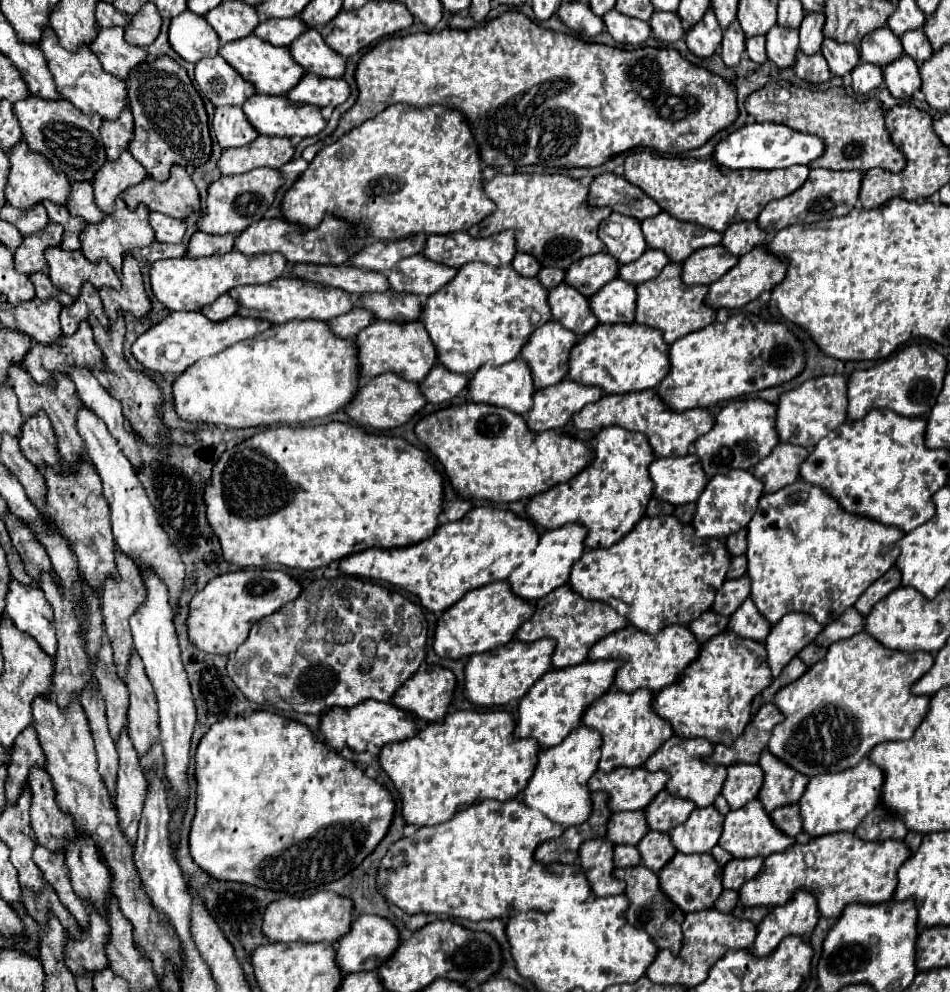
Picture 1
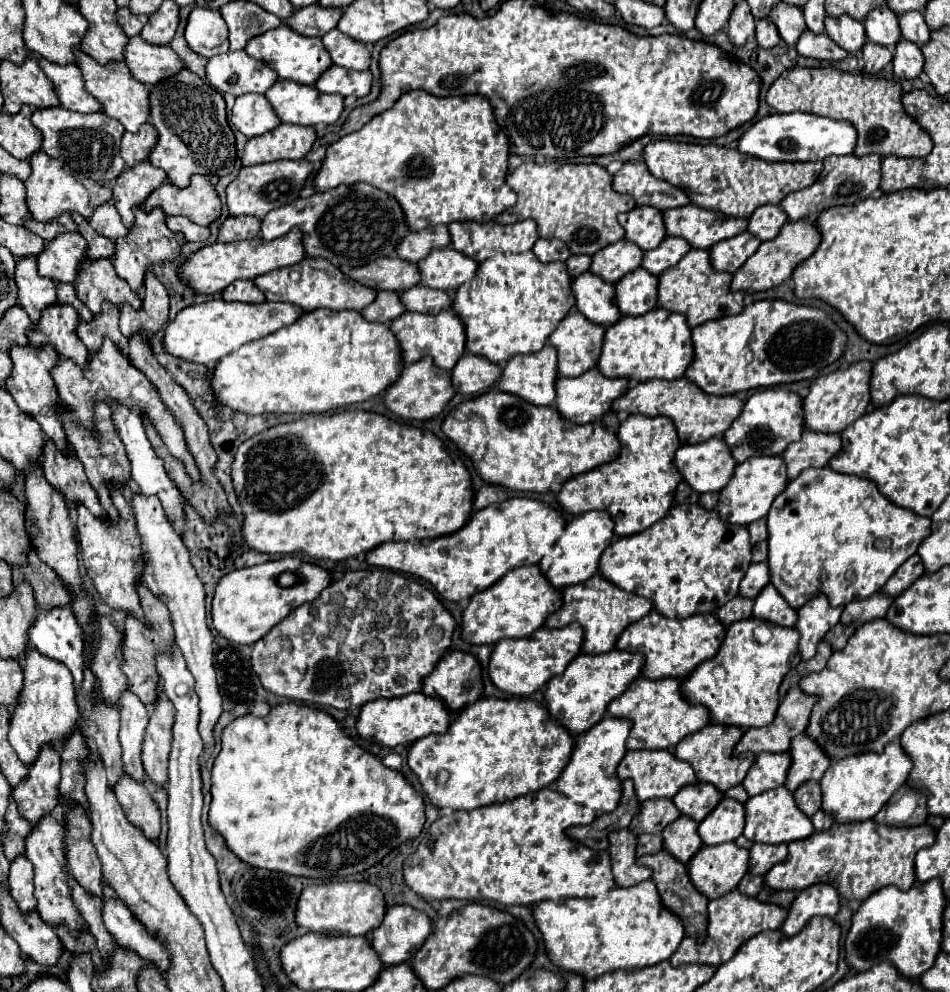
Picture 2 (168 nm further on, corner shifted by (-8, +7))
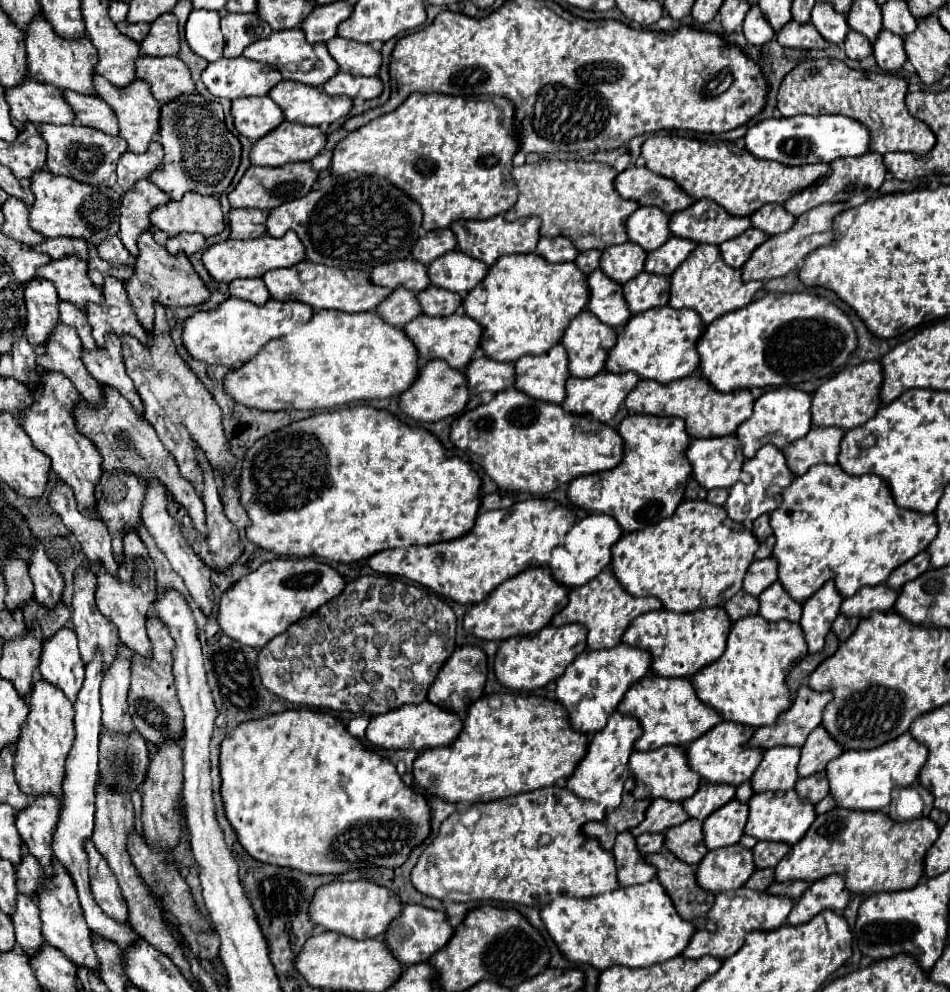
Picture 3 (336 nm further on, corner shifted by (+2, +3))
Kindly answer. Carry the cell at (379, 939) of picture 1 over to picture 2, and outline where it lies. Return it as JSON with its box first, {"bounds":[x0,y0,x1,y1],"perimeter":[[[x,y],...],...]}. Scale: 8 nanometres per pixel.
{"bounds":[371,906,433,966],"perimeter":[[[391,906],[383,922],[371,930],[371,946],[383,966],[405,962],[433,930],[431,920],[411,906]]]}

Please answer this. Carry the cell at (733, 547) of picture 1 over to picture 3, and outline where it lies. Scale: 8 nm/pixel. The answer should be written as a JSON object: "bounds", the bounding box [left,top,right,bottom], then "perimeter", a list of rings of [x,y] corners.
{"bounds":[753,516,773,542],"perimeter":[[[761,516],[759,520],[755,520],[753,522],[753,532],[755,532],[759,542],[763,542],[767,536],[771,536],[773,530],[771,530],[771,524],[769,524],[769,516]]]}

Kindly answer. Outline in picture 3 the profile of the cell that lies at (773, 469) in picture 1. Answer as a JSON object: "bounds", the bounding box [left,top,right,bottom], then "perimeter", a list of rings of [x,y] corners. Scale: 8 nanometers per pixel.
{"bounds":[785,428,845,476],"perimeter":[[[811,428],[811,432],[785,448],[787,464],[795,476],[803,476],[815,464],[837,464],[839,442],[845,430]]]}

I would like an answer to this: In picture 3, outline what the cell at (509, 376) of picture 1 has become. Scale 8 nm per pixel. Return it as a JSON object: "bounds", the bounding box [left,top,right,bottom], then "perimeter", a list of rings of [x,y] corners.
{"bounds":[515,344,569,404],"perimeter":[[[557,344],[541,356],[523,356],[515,362],[515,386],[535,400],[561,404],[565,400],[565,382],[569,380],[569,358],[563,344]]]}

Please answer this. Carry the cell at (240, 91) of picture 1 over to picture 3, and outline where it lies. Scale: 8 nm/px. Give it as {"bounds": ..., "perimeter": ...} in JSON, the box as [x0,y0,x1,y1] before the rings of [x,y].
{"bounds":[201,56,283,100],"perimeter":[[[239,56],[211,62],[201,80],[213,96],[235,100],[243,96],[267,96],[283,76],[269,64]]]}

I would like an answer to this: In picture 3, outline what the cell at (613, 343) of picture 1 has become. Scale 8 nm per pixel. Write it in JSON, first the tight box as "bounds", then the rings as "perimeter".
{"bounds":[607,304,705,384],"perimeter":[[[669,304],[645,310],[629,318],[617,338],[617,346],[611,348],[607,358],[609,372],[635,372],[641,378],[669,384],[679,378],[687,378],[699,368],[697,342],[705,332],[705,324],[695,310],[675,310]]]}

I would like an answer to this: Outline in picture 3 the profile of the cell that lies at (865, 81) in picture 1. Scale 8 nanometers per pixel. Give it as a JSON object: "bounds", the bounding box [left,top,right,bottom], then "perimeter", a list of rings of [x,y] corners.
{"bounds":[843,30,871,60],"perimeter":[[[849,30],[847,38],[843,42],[843,48],[845,48],[847,56],[853,58],[853,60],[861,60],[861,58],[871,54],[871,42],[865,36],[861,36],[859,32],[855,32],[855,30]]]}

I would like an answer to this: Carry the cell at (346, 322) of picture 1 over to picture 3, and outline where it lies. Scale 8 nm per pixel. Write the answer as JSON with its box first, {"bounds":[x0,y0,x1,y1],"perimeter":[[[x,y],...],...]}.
{"bounds":[377,288,423,326],"perimeter":[[[397,288],[387,300],[383,300],[377,306],[377,312],[381,312],[383,318],[387,318],[389,324],[393,326],[405,326],[413,318],[417,318],[423,308],[417,300],[417,294],[407,288]]]}

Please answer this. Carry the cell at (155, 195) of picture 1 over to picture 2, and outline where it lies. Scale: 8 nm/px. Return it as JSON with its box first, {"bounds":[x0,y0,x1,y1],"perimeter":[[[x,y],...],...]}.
{"bounds":[143,174,221,226],"perimeter":[[[195,174],[185,188],[175,188],[173,184],[163,182],[143,202],[145,210],[151,210],[155,206],[159,206],[167,216],[187,216],[201,226],[209,226],[221,214],[217,192],[201,174]]]}

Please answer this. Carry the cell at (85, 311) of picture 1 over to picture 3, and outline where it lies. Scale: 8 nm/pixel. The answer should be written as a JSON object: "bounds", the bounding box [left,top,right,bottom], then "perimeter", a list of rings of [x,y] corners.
{"bounds":[83,336,143,414],"perimeter":[[[107,336],[107,350],[97,348],[95,352],[83,352],[83,362],[89,370],[89,374],[107,388],[115,388],[121,396],[125,396],[133,410],[143,414],[143,402],[127,376],[123,354],[121,354],[121,340],[117,336]]]}

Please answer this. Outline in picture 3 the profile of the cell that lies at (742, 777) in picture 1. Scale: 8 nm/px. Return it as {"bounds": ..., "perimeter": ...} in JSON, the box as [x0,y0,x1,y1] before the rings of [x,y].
{"bounds":[751,746,801,792],"perimeter":[[[775,746],[765,750],[765,758],[755,770],[751,780],[755,792],[765,790],[791,790],[797,776],[797,764],[801,758],[799,746]]]}

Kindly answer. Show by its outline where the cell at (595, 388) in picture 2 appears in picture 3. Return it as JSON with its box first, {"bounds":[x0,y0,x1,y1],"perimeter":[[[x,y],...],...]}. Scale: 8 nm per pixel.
{"bounds":[561,372,639,422],"perimeter":[[[601,372],[593,378],[571,378],[567,382],[567,398],[561,404],[565,412],[571,414],[581,414],[581,416],[589,416],[593,420],[601,420],[601,422],[609,422],[619,406],[625,402],[627,394],[639,384],[639,376],[635,372],[625,372],[623,376],[615,376],[611,372]]]}

